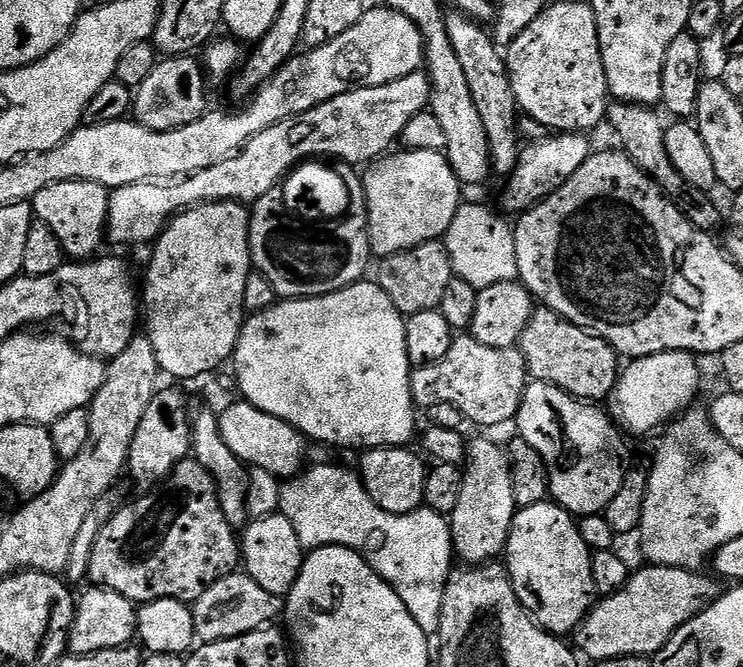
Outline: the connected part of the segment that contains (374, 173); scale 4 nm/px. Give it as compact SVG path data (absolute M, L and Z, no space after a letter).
M396 150L375 161L368 170L362 179L368 207L368 247L373 257L393 256L419 244L440 240L448 231L462 203L462 185L444 152Z

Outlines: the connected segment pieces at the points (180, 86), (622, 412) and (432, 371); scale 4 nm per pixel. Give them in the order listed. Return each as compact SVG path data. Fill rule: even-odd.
M195 55L169 56L161 59L146 82L134 90L131 115L150 130L178 130L178 126L190 126L190 122L198 122L209 111L208 88L204 65Z
M662 351L631 359L621 369L606 401L606 411L613 423L629 435L646 434L661 429L687 411L695 403L700 388L700 368L696 360L688 351Z
M460 334L453 339L446 358L434 362L430 366L412 369L412 400L424 410L438 402L450 402L454 406L458 406L458 410L462 410L464 419L469 425L481 424L484 428L496 428L499 424L511 425L515 421L529 383L526 358L520 352L519 347L482 346L482 342L478 342L472 335Z

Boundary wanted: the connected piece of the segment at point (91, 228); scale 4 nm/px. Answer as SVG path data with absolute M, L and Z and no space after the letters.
M67 180L46 185L32 196L30 203L33 217L54 230L54 238L58 238L65 257L79 262L93 259L106 244L109 195L109 189L98 182Z

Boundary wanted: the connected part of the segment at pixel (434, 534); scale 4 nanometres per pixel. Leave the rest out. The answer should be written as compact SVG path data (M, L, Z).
M320 462L312 466L316 468L301 471L280 489L280 512L294 526L300 547L311 550L337 544L353 548L402 598L410 618L422 626L429 638L435 637L442 622L442 598L454 567L449 517L427 506L406 514L390 514L373 502L353 469L351 472L328 463Z

